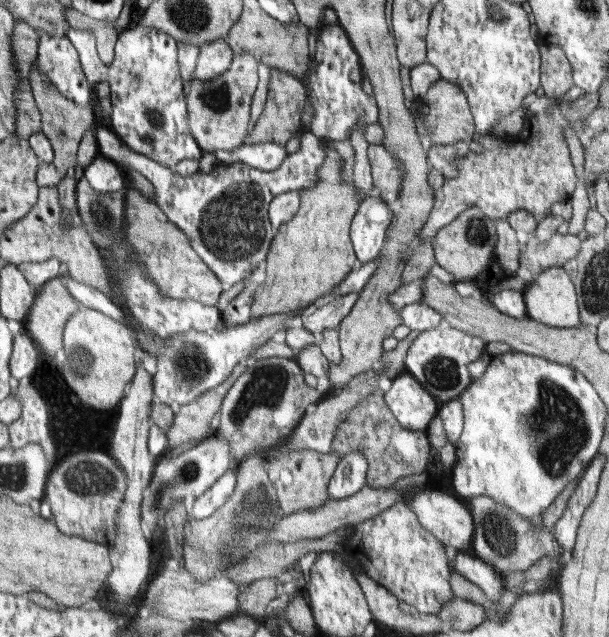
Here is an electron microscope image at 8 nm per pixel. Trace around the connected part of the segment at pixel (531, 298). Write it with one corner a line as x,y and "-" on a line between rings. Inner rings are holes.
554,267
543,270
534,276
535,280
522,290
525,297
528,317
533,320
557,327
569,329
569,327
583,327
581,314
579,314
579,303
577,302
577,291
573,286
570,274
563,267

